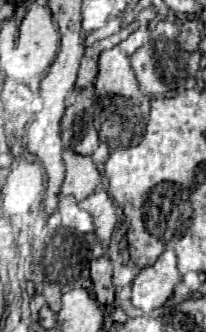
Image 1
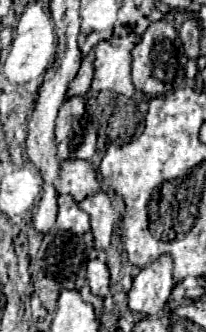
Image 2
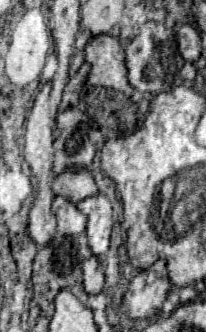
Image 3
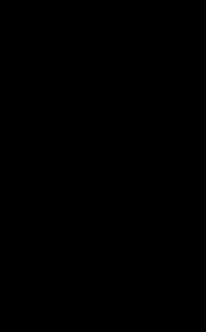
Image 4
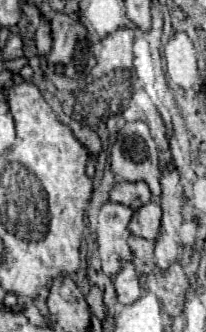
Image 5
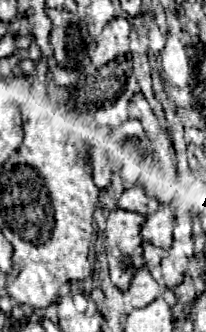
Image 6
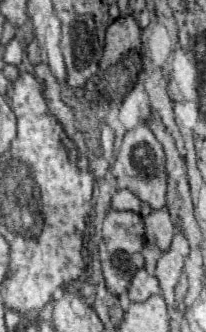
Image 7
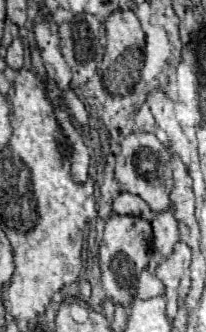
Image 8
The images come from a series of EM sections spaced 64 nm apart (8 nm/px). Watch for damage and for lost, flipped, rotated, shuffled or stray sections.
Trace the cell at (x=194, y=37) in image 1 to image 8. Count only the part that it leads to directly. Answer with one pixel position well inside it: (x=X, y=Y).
(x=15, y=58)

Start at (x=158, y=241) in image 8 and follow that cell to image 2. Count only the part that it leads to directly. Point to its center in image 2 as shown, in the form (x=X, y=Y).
(x=69, y=218)

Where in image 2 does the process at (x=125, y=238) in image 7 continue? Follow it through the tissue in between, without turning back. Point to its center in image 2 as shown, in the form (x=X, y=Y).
(x=99, y=208)

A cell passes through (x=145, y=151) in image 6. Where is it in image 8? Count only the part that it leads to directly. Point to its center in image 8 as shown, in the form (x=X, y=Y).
(x=145, y=168)

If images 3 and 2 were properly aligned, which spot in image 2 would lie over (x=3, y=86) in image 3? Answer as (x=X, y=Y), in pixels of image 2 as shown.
(x=3, y=86)

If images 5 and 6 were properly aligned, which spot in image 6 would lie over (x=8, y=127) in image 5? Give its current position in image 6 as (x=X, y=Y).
(x=15, y=130)

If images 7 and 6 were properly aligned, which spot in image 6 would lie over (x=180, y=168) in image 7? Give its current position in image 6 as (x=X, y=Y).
(x=173, y=165)

